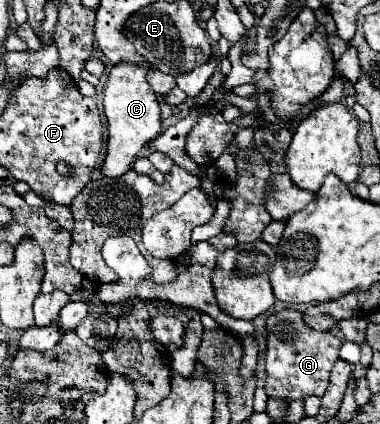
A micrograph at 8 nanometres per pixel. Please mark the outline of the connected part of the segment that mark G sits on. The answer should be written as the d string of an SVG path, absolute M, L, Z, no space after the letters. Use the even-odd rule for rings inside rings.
M283 308L265 318L267 328L267 380L265 390L269 398L299 400L309 394L321 396L329 384L329 372L339 358L341 340L331 332L317 332L311 326L305 326L303 314L299 310Z

